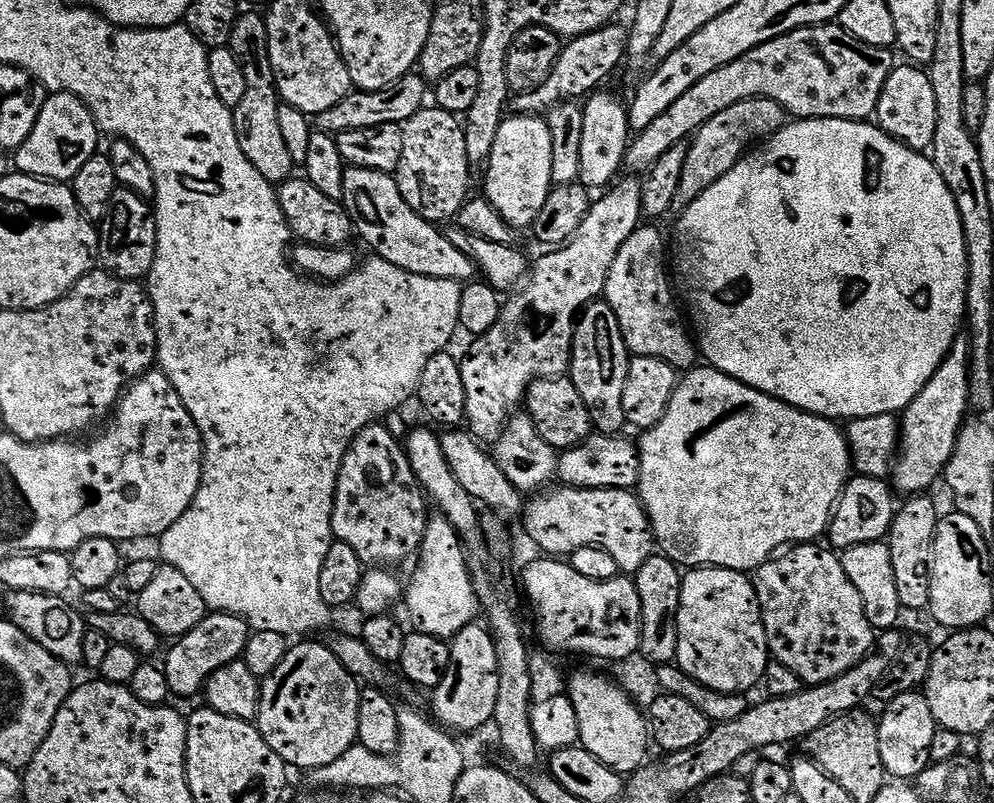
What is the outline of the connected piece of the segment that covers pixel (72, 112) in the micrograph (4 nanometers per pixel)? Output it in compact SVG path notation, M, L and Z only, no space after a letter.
M52 94L44 109L32 120L33 129L14 152L14 168L25 176L38 176L42 180L75 181L78 170L97 155L96 143L102 139L92 113L74 96Z

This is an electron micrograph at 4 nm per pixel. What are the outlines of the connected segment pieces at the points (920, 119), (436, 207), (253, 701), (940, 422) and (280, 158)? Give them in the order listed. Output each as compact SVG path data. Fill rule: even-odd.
M893 67L891 74L880 91L876 103L875 123L895 140L912 149L923 153L936 143L936 127L938 126L938 102L934 98L932 77L923 67ZM928 148L928 149L924 149Z
M424 106L409 120L403 121L404 145L398 183L402 198L433 222L450 221L468 203L468 151L464 124L453 113L439 106Z
M231 610L209 611L208 616L206 617L206 619L204 619L204 621L201 624L199 624L199 626L197 626L194 630L190 630L189 632L187 632L185 634L185 636L179 637L179 639L177 639L175 641L175 643L173 643L176 645L174 645L173 648L169 650L168 657L166 657L165 660L162 660L162 667L164 669L164 673L166 674L166 678L168 679L169 693L171 693L171 695L173 697L192 696L195 694L195 692L202 691L204 688L204 683L206 683L208 680L208 675L210 675L211 672L217 671L216 673L213 674L212 677L209 678L208 685L206 685L204 688L204 696L206 699L208 699L208 700L205 700L207 707L213 708L215 710L215 712L221 712L222 714L226 714L227 716L236 716L239 718L239 720L251 721L253 719L253 717L255 717L255 715L258 711L258 688L257 688L256 684L255 684L255 686L252 685L252 680L254 680L253 673L250 672L248 670L248 668L246 668L244 666L238 666L238 668L224 668L227 666L227 664L232 664L235 662L235 660L237 662L241 659L241 657L243 657L244 650L245 650L245 648L247 648L247 646L249 644L249 639L250 639L250 627L248 625L247 619L245 619L245 617L243 615L237 614L235 611L231 611Z
M956 344L945 356L927 386L899 417L898 447L890 468L897 493L920 494L928 490L936 479L941 479L944 468L951 462L956 438L969 411L970 393L970 350L967 345Z
M256 12L237 15L236 25L232 28L231 47L244 65L246 78L246 94L242 94L242 102L234 105L232 121L238 134L238 142L250 158L250 162L268 180L276 184L283 183L293 175L293 154L286 146L280 114L282 101L276 89L274 70L268 57L268 25L265 17Z

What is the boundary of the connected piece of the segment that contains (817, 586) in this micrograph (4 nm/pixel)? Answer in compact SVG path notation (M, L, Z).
M815 543L803 545L804 557L801 560L769 559L768 563L756 569L754 583L756 595L760 597L760 613L764 629L768 632L771 655L804 684L828 686L841 676L849 675L855 664L862 663L864 655L877 643L878 636L868 620L862 594L858 594L858 590L854 590L854 582L846 578L840 556L816 547L820 546Z

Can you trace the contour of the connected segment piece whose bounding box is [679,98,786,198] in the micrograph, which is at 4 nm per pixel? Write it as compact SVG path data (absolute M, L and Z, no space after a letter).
M763 98L743 100L710 118L695 133L694 139L690 142L693 143L687 152L685 150L683 153L679 195L691 198L704 191L722 173L729 172L740 160L740 157L745 155L749 146L755 145L761 138L777 132L779 128L784 127L785 123L786 113L783 106L773 100Z

